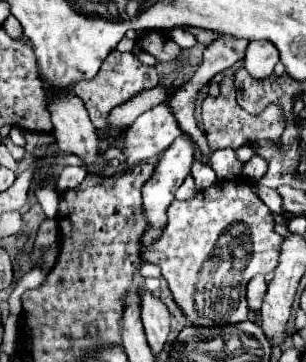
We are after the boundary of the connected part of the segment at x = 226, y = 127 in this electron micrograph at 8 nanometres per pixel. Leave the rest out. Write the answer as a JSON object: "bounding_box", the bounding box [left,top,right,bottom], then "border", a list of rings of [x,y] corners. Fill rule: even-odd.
{"bounding_box":[203,74,285,150],"border":[[[233,74],[223,78],[219,96],[215,96],[215,98],[207,96],[203,100],[203,124],[205,124],[205,134],[207,134],[211,150],[219,150],[219,148],[233,148],[233,150],[237,150],[237,148],[241,148],[245,144],[251,144],[255,140],[273,140],[273,142],[277,142],[279,136],[281,136],[281,132],[283,132],[283,122],[285,122],[283,112],[275,104],[267,106],[257,116],[253,116],[249,112],[243,112],[237,106],[237,100],[235,100]]]}

